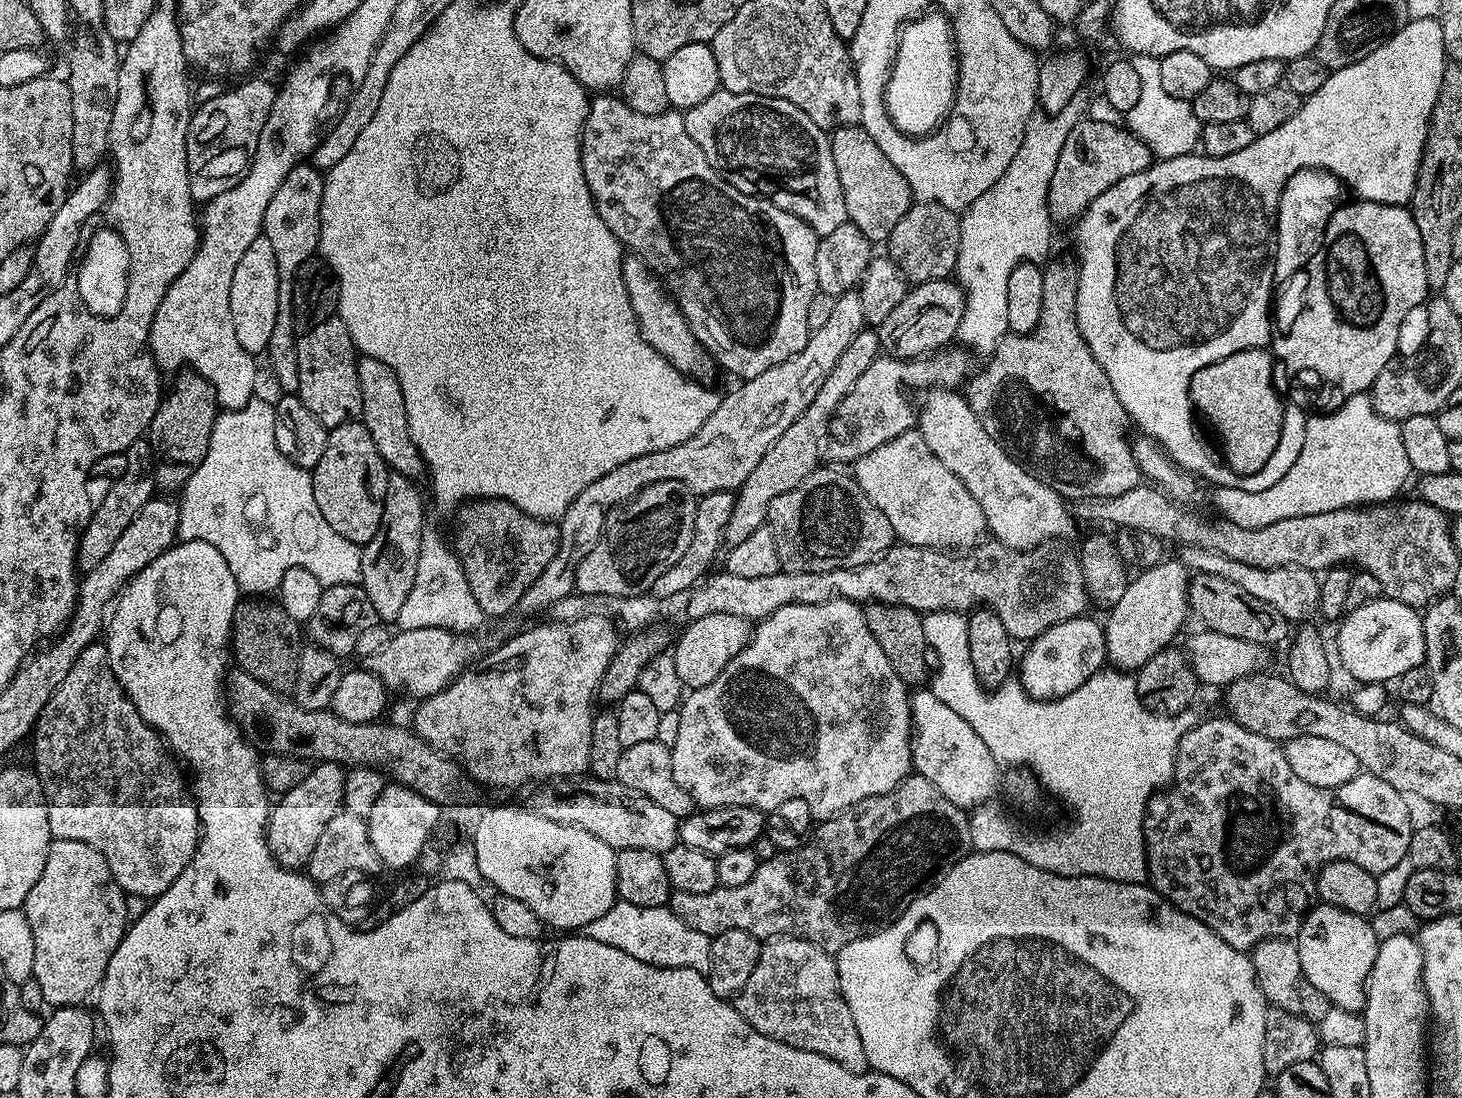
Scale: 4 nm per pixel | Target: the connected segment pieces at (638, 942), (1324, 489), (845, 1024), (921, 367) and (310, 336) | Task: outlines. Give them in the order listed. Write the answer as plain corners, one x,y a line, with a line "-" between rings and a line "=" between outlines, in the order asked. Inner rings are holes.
617,899
615,904
602,914
602,918
594,918
594,922
586,922
582,930
586,938
594,938
594,942
603,942
605,946
614,946
630,958
638,958
638,962
653,964
659,968
689,968
708,973
710,970
710,946
712,941
702,930
694,930
678,918
671,908
643,908
634,906
634,902
=
1361,394
1345,400
1335,410
1323,414
1312,414
1307,417
1306,442
1303,443
1302,454
1295,459
1294,466
1287,471
1284,478
1274,486
1253,493
1238,490
1234,486
1217,487
1212,496
1223,519
1234,522
1234,526
1243,528
1261,528
1274,522
1282,522
1282,518
1298,518
1306,514
1322,514
1330,510
1342,510
1357,506
1371,506
1391,501
1400,492
1400,487
1407,482
1412,472
1410,458
1406,458
1406,446
1402,446
1400,424
1379,416
1372,405
1371,395
=
773,936
763,941
758,962
746,986
736,993
734,1006
754,1030
786,1046
822,1054
850,1074
869,1071
866,1046
858,1038
854,1014
850,1014
840,990
837,961
814,942
797,936
=
949,346
918,360
896,360
887,354
877,356
874,362
870,362
870,370
858,378
854,390
850,390
828,421
827,455
829,452
837,460
837,465
851,465
870,454
870,450
878,450
878,446
886,446
886,442
913,431
918,424
918,408
908,397
908,384
959,389
970,376
967,358
965,349
960,346
=
339,315
326,322
318,322
310,331
297,339
298,395
301,402
322,422
324,427
337,428
357,419
362,410
362,390
358,386
358,353
350,338
350,330
340,321

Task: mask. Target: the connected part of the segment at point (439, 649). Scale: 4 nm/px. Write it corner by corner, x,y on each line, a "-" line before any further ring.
444,628
400,630
392,635
386,650
367,657
366,667
390,690
401,688
415,698
433,696
469,667
468,659
480,648
476,638
472,634
457,634

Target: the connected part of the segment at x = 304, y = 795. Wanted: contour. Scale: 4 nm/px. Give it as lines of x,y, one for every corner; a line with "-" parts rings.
320,762
309,771
306,778
302,778
302,782
298,782
298,786
294,786
294,790
279,797
280,805
271,809
266,831
272,856
283,868
307,869
310,854
314,854
314,846
322,830
326,830
330,818
342,811
345,775
345,769
341,765

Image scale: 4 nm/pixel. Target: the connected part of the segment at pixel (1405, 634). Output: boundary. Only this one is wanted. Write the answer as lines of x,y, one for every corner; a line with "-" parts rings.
1381,598
1351,609
1339,624
1336,652
1340,655
1340,664
1354,679
1360,680
1356,682
1361,685
1396,682
1406,670
1423,665
1426,642
1422,634
1422,616
1415,608

